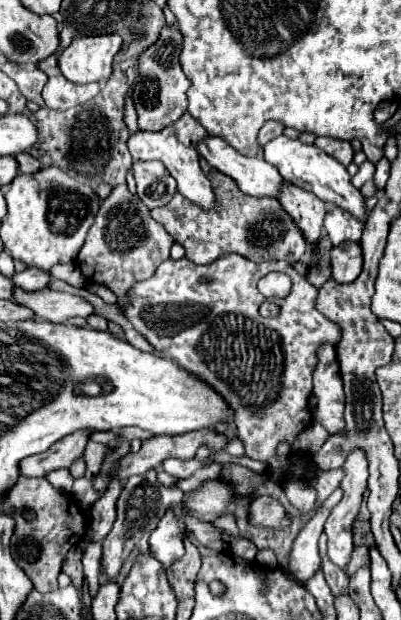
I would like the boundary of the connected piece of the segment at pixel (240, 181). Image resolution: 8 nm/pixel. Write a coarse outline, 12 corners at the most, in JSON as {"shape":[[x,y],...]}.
{"shape":[[209,136],[197,152],[239,190],[279,198],[283,178],[261,156],[247,158]]}

